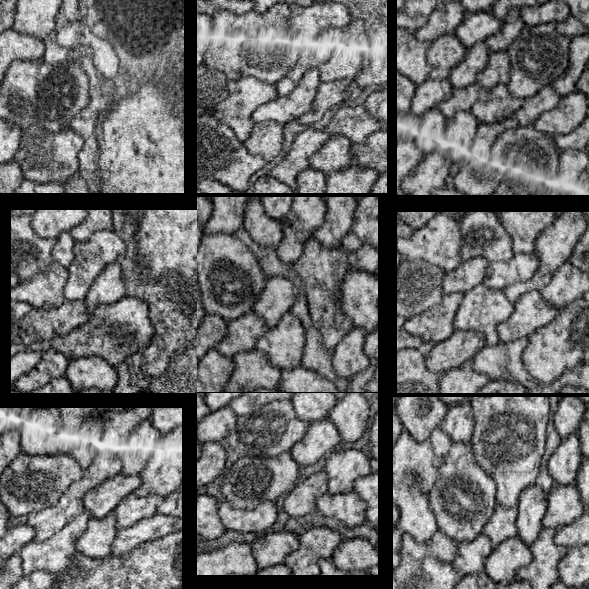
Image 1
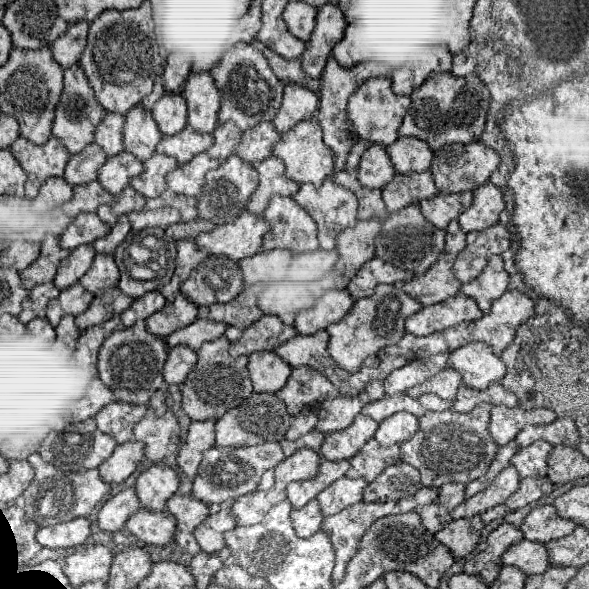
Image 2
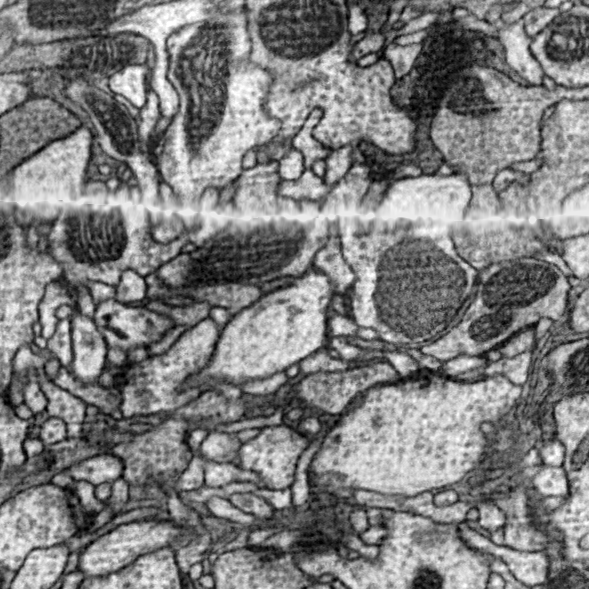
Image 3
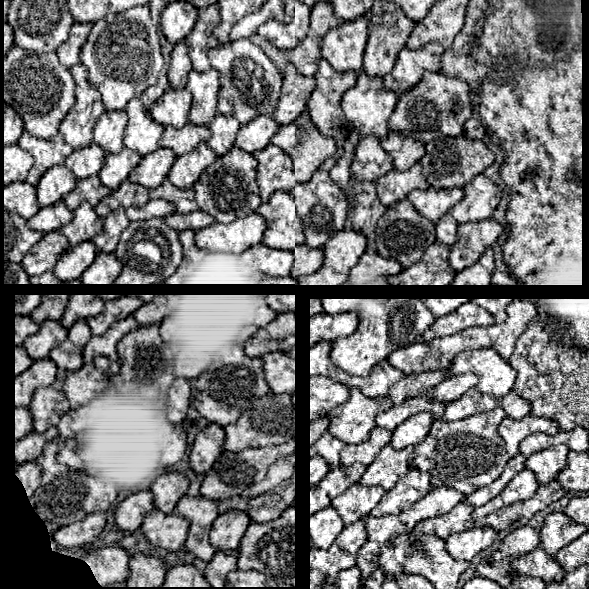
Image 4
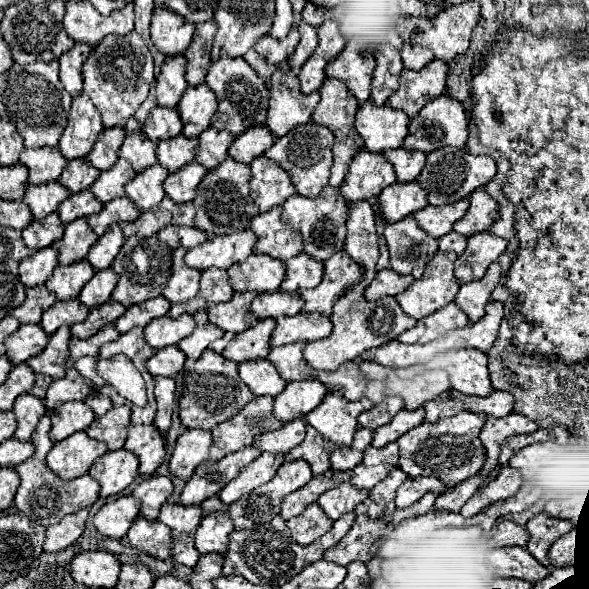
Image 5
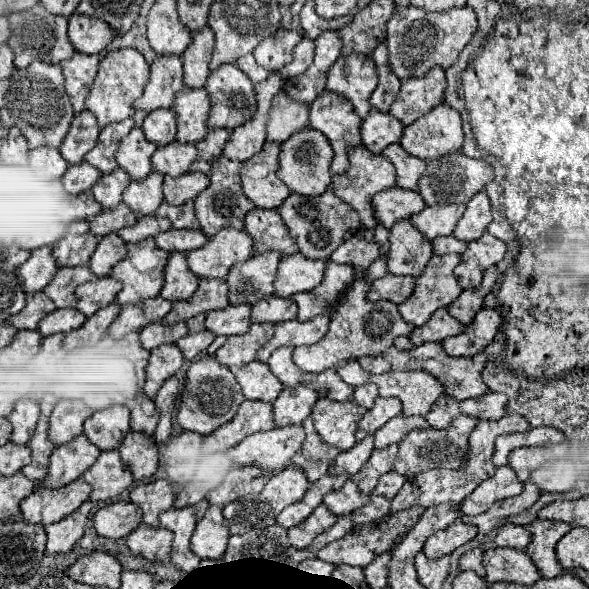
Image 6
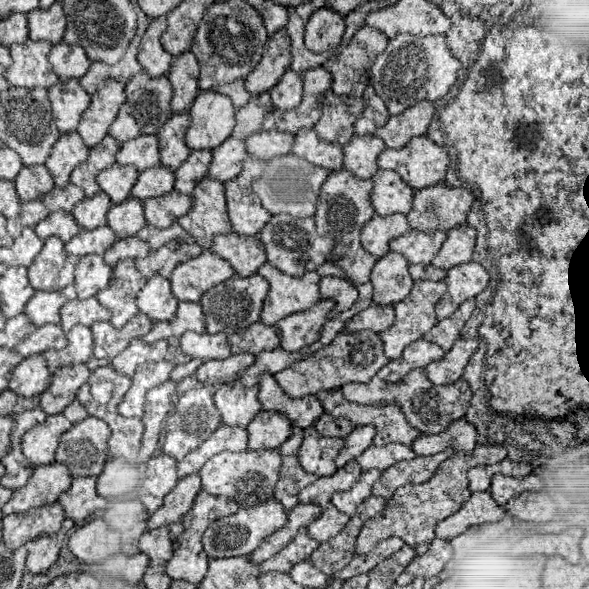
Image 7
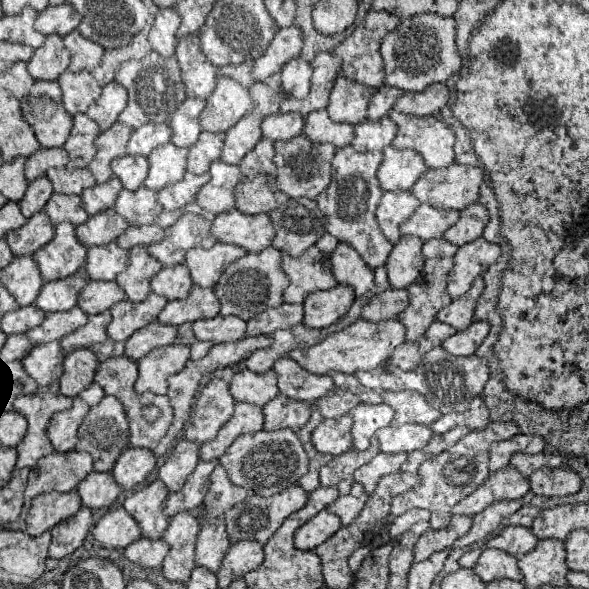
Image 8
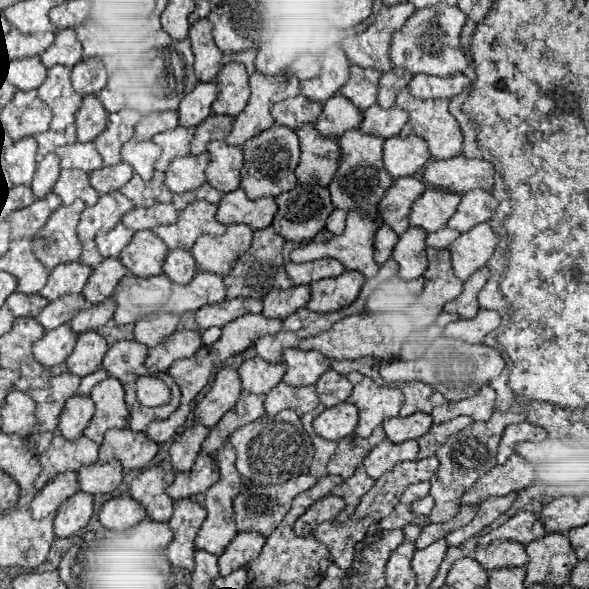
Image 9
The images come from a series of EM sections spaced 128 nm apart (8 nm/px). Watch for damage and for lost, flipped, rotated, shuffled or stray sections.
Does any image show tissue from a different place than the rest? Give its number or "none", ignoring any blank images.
3

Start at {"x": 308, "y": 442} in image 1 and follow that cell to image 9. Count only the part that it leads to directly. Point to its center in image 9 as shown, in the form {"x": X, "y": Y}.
{"x": 94, "y": 478}

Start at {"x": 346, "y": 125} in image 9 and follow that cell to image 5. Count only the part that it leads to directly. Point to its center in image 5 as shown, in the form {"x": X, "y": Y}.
{"x": 336, "y": 112}

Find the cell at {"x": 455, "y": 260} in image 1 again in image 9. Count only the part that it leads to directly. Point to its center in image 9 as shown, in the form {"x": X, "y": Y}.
{"x": 214, "y": 254}

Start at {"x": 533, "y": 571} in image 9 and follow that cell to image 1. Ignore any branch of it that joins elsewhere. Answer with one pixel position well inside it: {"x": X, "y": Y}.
{"x": 357, "y": 123}

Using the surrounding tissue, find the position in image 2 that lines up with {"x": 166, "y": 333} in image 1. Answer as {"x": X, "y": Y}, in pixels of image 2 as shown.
{"x": 556, "y": 321}

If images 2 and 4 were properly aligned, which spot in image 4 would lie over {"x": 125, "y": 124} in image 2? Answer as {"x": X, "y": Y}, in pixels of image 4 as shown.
{"x": 129, "y": 113}

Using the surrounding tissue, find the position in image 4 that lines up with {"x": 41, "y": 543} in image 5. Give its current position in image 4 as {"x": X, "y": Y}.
{"x": 56, "y": 541}

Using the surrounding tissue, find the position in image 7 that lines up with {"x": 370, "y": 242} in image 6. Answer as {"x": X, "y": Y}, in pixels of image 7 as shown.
{"x": 354, "y": 265}

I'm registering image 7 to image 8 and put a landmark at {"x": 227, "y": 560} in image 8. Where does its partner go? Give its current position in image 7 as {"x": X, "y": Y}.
{"x": 204, "y": 580}

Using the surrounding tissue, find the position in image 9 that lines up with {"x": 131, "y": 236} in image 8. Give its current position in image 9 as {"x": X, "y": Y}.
{"x": 141, "y": 217}

